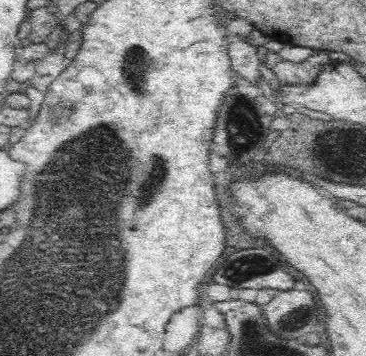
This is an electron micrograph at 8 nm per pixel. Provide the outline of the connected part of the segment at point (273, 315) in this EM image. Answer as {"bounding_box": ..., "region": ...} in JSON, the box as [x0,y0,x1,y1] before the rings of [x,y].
{"bounding_box":[263,288,315,328],"region":[[[289,288],[279,290],[270,302],[266,302],[263,306],[264,316],[268,325],[272,328],[282,325],[282,320],[302,308],[315,308],[315,297],[308,290],[296,290]]]}

